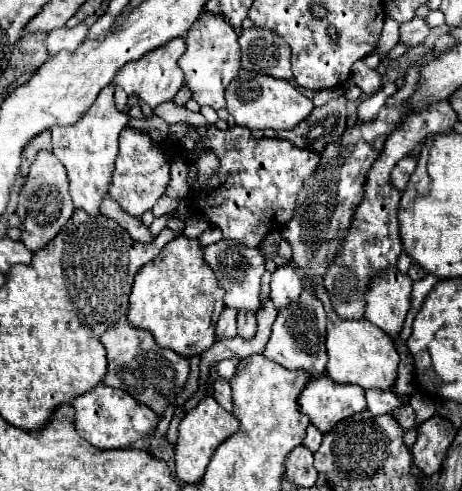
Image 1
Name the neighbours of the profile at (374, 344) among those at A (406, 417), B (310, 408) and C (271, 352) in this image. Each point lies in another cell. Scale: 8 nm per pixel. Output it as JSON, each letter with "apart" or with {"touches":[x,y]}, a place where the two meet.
{"A":"apart","B":{"touches":[344,383]},"C":{"touches":[326,327]}}

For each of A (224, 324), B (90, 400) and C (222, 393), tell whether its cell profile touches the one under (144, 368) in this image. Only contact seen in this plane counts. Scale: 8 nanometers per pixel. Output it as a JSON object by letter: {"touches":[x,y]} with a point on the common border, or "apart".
{"A":"apart","B":{"touches":[131,396]},"C":"apart"}

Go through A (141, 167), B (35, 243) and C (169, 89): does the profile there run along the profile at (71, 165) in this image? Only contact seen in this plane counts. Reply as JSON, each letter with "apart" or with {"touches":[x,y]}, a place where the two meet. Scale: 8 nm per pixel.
{"A":{"touches":[115,159]},"B":{"touches":[67,177]},"C":{"touches":[113,99]}}

